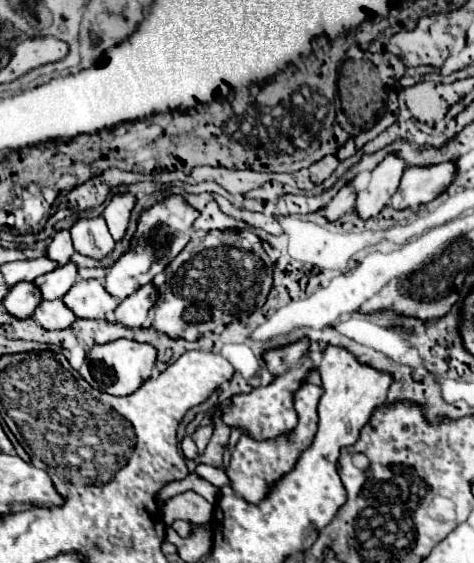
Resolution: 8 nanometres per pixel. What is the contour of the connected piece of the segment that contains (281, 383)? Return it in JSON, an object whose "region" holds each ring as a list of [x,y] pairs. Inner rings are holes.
{"region":[[[299,339],[287,347],[271,349],[263,357],[267,361],[267,369],[273,375],[271,385],[259,387],[247,395],[235,395],[231,399],[231,407],[223,411],[223,421],[231,427],[245,429],[255,439],[273,439],[273,435],[281,435],[281,431],[291,431],[297,425],[297,413],[293,411],[293,391],[301,387],[311,369],[309,341]]]}

